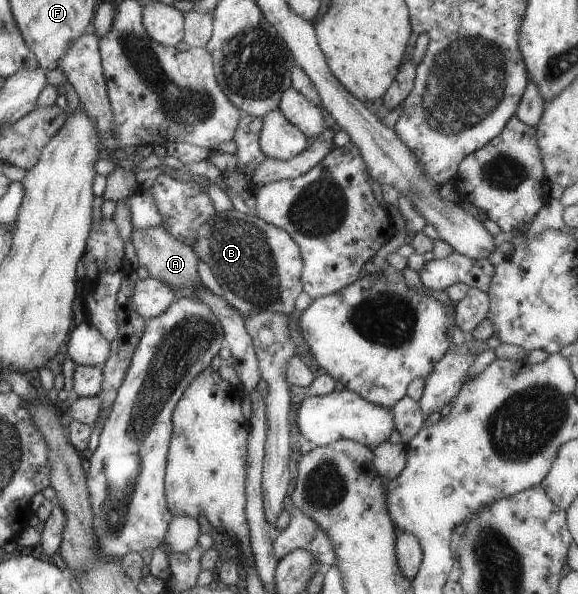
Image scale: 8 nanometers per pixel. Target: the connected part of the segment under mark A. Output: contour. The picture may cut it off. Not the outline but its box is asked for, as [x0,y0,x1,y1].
[132,226,204,296]

